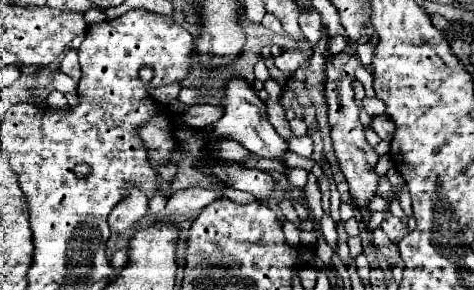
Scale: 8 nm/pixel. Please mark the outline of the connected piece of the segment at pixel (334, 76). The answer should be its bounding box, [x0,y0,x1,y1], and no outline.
[326,47,378,215]

